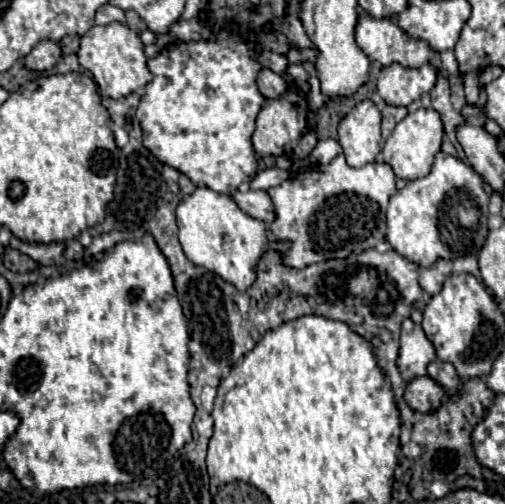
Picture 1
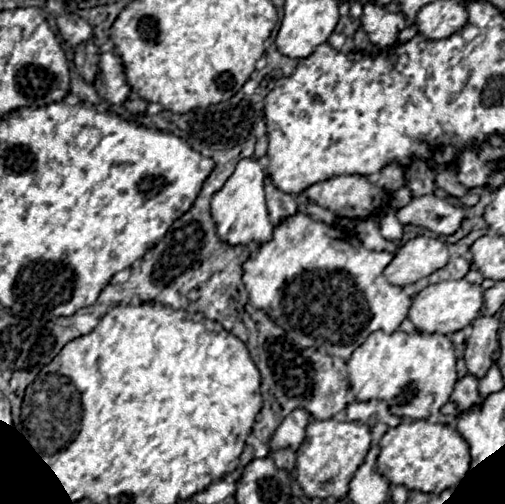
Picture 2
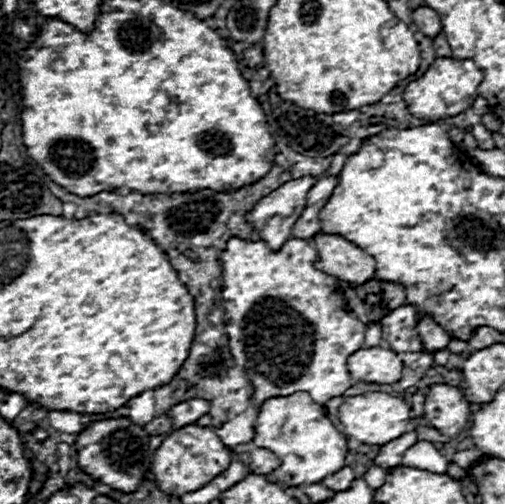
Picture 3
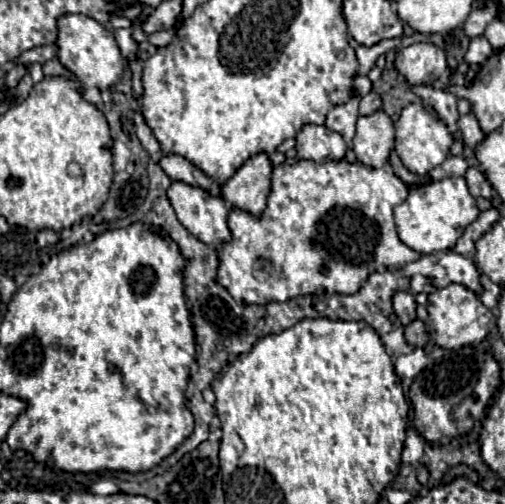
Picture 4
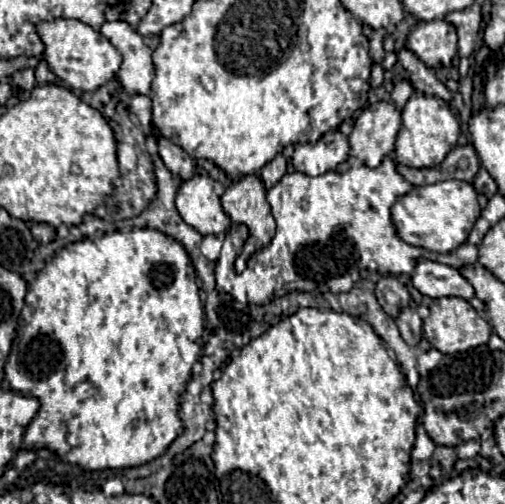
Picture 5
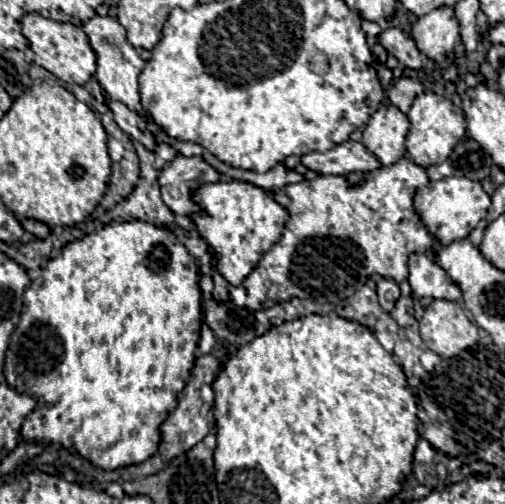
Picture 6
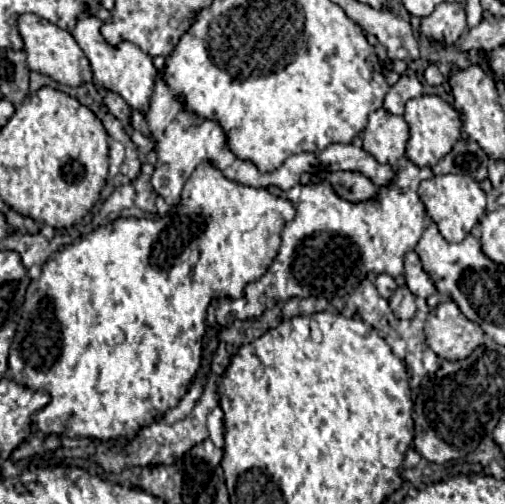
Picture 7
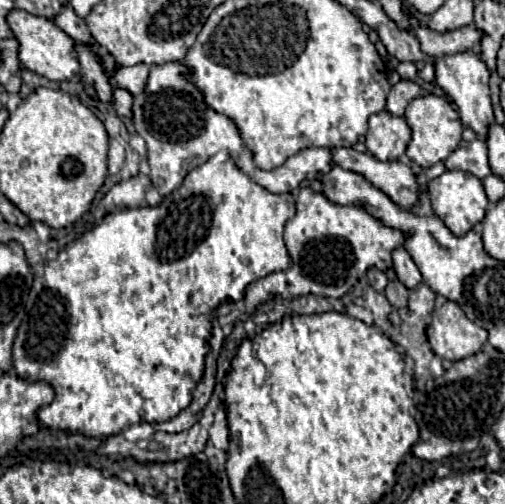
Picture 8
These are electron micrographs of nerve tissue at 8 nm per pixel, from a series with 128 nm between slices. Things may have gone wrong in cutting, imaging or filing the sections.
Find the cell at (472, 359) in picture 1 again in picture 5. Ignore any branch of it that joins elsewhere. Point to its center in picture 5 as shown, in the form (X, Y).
(456, 325)

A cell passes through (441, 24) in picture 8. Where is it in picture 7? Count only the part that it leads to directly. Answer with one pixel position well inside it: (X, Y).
(444, 25)

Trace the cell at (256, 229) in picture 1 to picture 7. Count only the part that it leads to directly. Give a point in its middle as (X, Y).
(183, 142)

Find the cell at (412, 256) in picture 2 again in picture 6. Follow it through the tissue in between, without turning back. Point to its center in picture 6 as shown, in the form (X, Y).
(385, 137)

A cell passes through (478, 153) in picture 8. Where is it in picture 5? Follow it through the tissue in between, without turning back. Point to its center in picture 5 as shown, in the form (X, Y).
(464, 164)

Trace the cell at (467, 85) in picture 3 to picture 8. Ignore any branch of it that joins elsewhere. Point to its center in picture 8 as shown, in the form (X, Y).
(45, 49)

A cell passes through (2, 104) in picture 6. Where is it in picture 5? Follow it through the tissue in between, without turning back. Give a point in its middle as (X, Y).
(4, 89)

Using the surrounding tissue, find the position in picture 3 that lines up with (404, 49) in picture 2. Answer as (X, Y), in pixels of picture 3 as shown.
(500, 189)

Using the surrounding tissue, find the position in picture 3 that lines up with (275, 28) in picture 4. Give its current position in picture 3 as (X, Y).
(487, 265)

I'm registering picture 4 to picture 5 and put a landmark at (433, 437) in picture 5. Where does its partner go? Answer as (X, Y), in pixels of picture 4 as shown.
(422, 442)

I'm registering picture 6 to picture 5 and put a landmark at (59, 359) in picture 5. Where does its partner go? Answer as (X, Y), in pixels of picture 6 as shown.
(55, 356)

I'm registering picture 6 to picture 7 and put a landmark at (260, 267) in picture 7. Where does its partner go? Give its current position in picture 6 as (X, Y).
(260, 266)

